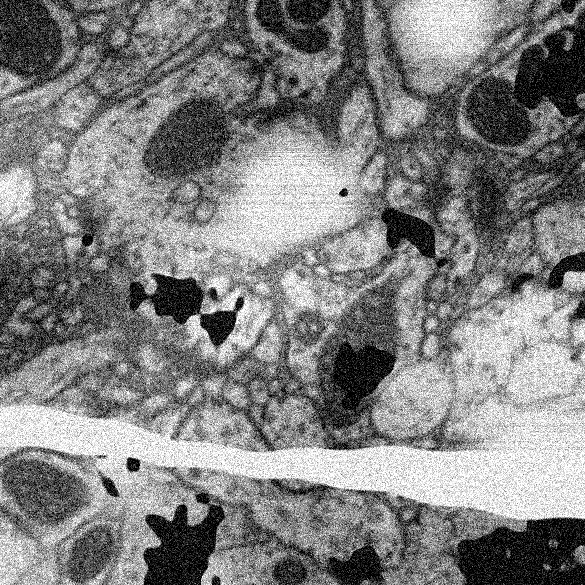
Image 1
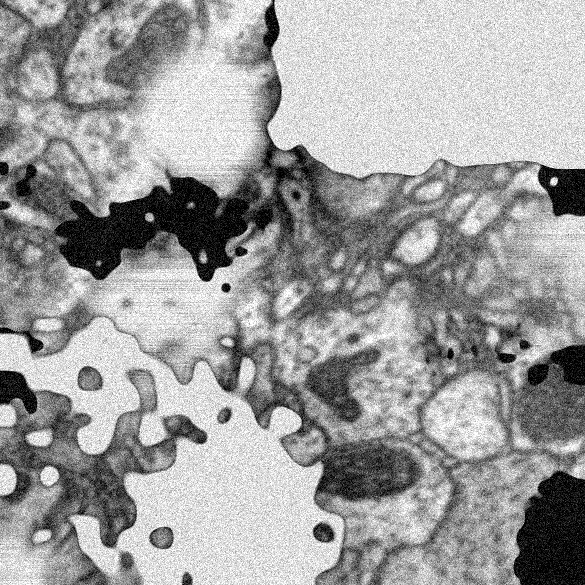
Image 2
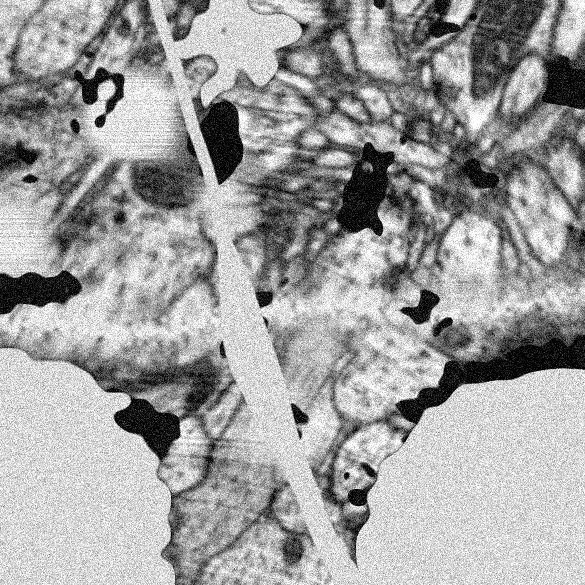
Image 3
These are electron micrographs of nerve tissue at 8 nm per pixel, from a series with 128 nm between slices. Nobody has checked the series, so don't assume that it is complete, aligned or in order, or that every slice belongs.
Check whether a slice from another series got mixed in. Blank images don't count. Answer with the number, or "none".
none

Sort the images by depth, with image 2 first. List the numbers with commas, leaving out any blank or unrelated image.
2, 1, 3

